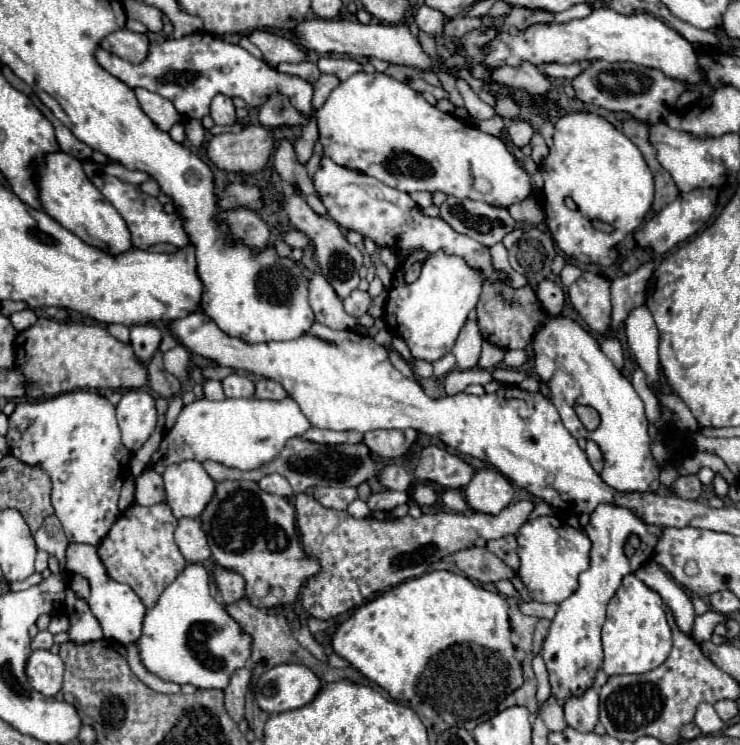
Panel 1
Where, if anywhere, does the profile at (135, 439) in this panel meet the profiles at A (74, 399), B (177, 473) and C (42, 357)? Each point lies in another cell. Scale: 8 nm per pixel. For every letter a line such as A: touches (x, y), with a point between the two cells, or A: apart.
A: touches (120, 432)
B: apart
C: touches (133, 388)

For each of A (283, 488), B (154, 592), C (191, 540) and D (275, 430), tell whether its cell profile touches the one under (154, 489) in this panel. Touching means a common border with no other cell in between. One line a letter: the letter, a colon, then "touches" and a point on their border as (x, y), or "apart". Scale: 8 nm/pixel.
A: apart
B: touches (147, 505)
C: apart
D: touches (155, 470)

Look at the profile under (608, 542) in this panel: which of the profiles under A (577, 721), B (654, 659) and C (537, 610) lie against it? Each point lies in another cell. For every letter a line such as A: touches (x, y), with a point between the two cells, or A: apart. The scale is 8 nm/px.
A: touches (577, 696)
B: touches (605, 618)
C: touches (554, 614)

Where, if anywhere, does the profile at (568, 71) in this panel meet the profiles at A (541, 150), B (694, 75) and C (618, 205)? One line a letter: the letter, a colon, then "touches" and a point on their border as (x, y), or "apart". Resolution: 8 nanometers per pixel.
A: apart
B: touches (563, 63)
C: apart

